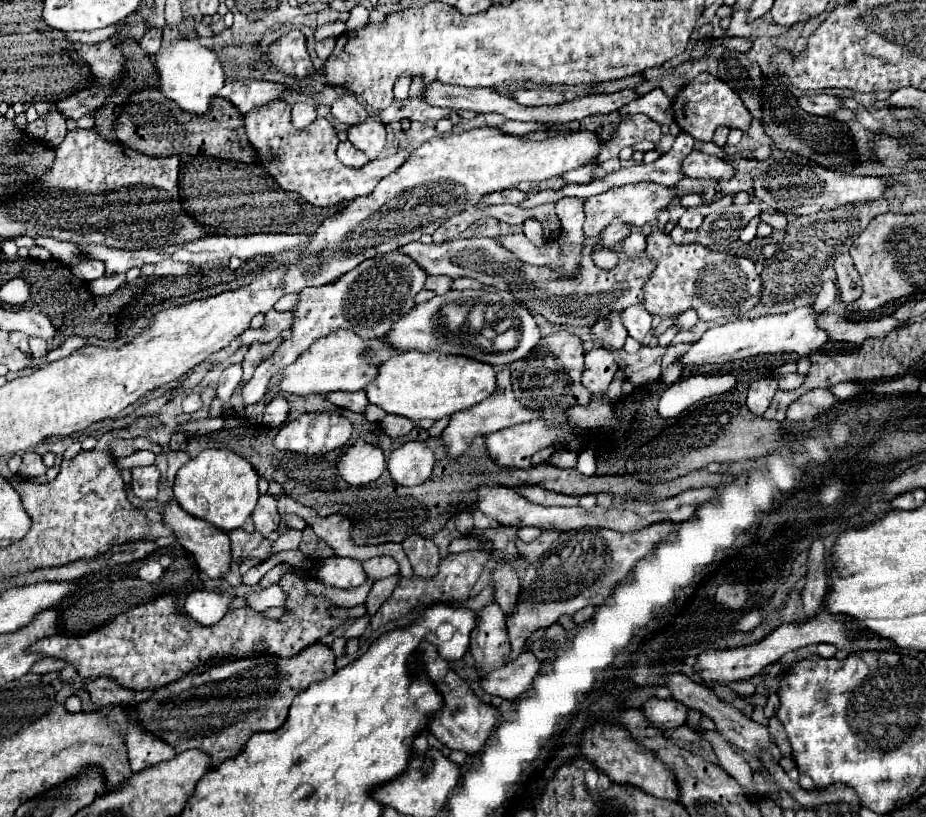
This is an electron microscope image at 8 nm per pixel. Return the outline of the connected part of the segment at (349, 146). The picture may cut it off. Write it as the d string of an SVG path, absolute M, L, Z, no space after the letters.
M348 140L338 144L338 158L340 158L340 162L344 162L346 166L354 166L354 168L360 168L362 164L368 162L368 158L366 158L358 148L354 148L354 144L348 142Z

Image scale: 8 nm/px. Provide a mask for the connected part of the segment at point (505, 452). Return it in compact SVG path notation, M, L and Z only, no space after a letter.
M542 418L510 426L486 436L486 452L500 466L530 468L534 452L554 444L560 428L548 428Z

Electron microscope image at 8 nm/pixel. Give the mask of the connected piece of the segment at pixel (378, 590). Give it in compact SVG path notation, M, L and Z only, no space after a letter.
M400 574L378 580L366 599L367 613L373 616L378 608L391 596L400 580Z

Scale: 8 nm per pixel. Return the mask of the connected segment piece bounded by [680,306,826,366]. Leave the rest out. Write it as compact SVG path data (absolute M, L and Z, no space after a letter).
M802 306L778 316L736 320L724 326L716 326L704 332L704 336L696 344L692 344L692 348L688 350L686 356L680 358L680 362L692 366L692 364L706 364L706 362L730 362L736 358L750 358L758 354L778 354L778 352L796 352L802 358L806 358L806 354L826 344L826 334L818 330L818 326L814 326L816 318L818 314L814 314L810 306Z

